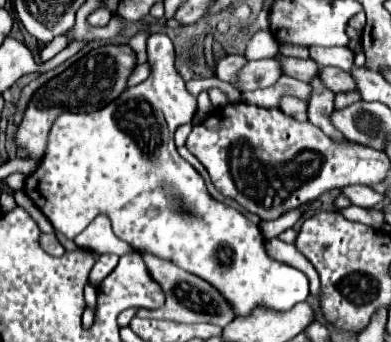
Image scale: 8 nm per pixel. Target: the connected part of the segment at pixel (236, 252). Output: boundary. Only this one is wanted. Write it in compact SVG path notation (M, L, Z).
M155 33L155 35L151 35L151 37L147 39L147 55L149 55L151 75L149 75L143 83L139 83L139 85L135 85L135 87L131 87L131 89L125 89L123 95L119 95L119 99L115 99L113 103L109 103L107 107L103 107L103 109L99 109L99 111L91 111L91 113L67 113L67 111L65 111L65 113L61 113L61 115L55 119L55 123L53 123L53 127L51 127L51 133L49 133L47 151L45 151L43 159L41 159L41 165L37 167L37 173L27 177L25 193L27 193L27 195L37 203L37 207L49 217L49 221L53 223L53 227L55 227L57 231L61 231L61 233L63 233L65 237L69 237L69 239L73 239L79 231L83 231L99 213L109 215L109 219L111 219L111 223L113 223L113 233L115 233L119 239L127 241L135 251L149 251L151 255L157 255L157 257L161 257L161 259L173 261L177 267L181 267L181 269L185 269L185 271L189 271L189 273L193 273L193 275L205 279L207 283L215 285L215 289L227 299L227 303L231 303L231 307L233 307L233 311L235 311L237 317L249 315L255 307L271 307L273 311L289 311L295 303L305 301L307 295L309 295L309 281L307 281L305 273L301 273L299 269L295 269L295 267L291 267L291 265L285 265L285 263L281 263L281 261L273 261L273 259L265 253L265 239L263 239L259 227L253 225L247 217L243 217L237 209L233 209L233 207L229 207L229 205L223 205L223 203L215 201L215 199L207 193L207 187L205 187L203 177L201 177L201 175L177 153L177 147L175 147L175 143L173 143L173 133L175 133L175 129L177 129L179 125L191 123L191 121L193 121L193 115L195 115L195 111L197 111L197 97L193 97L193 95L185 89L185 81L183 81L183 77L181 77L181 75L177 73L177 69L175 69L175 49L173 49L173 43L171 43L171 39L169 39L165 33Z

